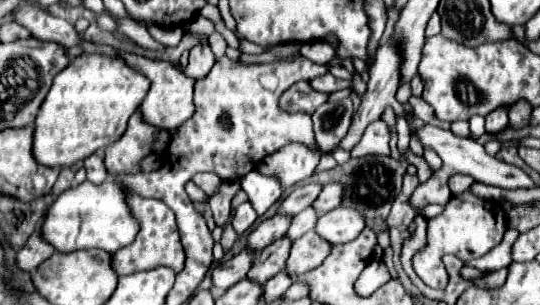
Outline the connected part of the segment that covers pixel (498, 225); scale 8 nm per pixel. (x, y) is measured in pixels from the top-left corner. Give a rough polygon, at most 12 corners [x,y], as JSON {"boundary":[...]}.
{"boundary":[[469,190],[429,222],[413,270],[447,286],[445,254],[485,256],[507,232],[505,214]]}

